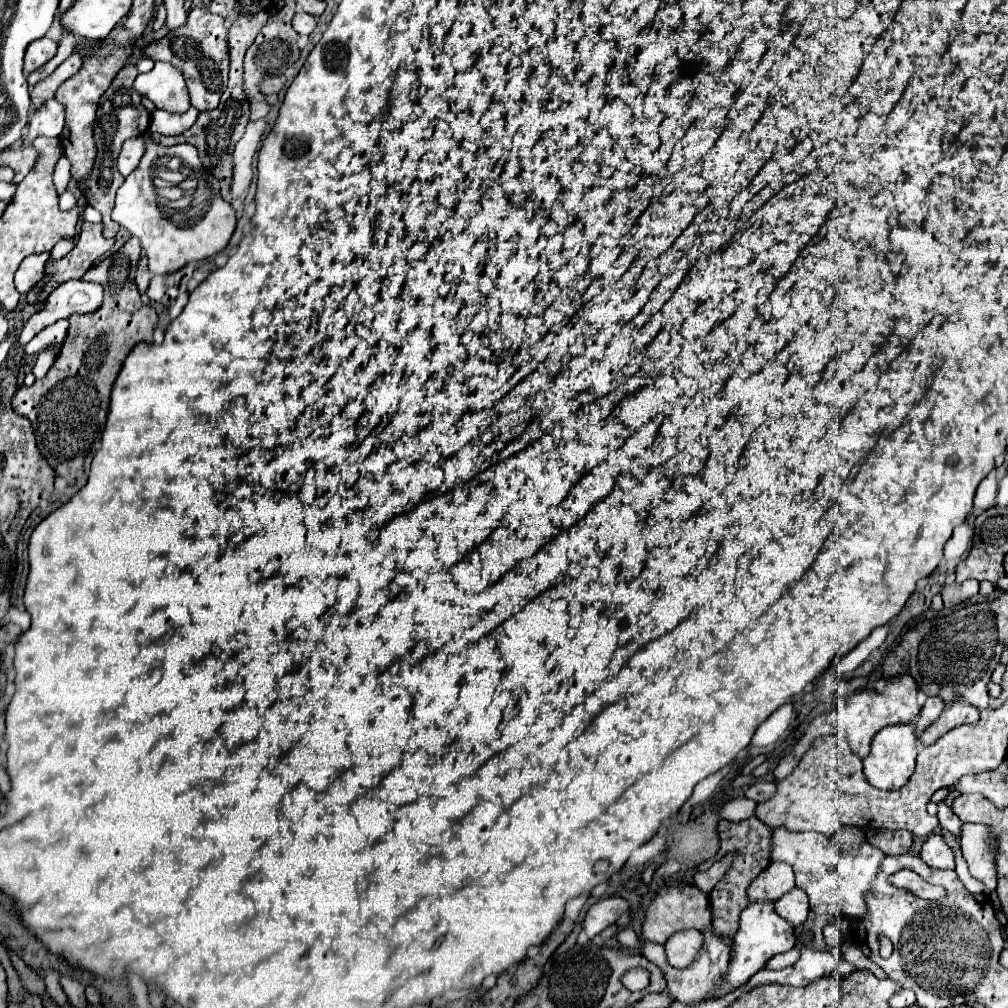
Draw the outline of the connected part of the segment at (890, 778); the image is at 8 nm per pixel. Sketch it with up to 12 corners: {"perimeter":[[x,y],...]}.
{"perimeter":[[913,724],[877,732],[863,774],[879,790],[915,770]]}

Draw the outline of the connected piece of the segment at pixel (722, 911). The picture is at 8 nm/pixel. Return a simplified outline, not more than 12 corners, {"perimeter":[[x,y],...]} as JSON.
{"perimeter":[[757,818],[719,820],[719,852],[735,852],[709,894],[715,932],[733,938],[747,888],[769,866],[773,832]]}

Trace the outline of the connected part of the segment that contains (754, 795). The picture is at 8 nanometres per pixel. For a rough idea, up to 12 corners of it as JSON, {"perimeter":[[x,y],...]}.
{"perimeter":[[755,782],[745,796],[759,802],[775,792],[773,782]]}

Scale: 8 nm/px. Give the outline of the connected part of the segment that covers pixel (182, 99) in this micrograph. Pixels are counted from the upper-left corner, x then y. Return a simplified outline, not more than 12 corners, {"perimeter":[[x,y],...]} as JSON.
{"perimeter":[[158,61],[133,88],[171,114],[191,106],[181,72]]}

